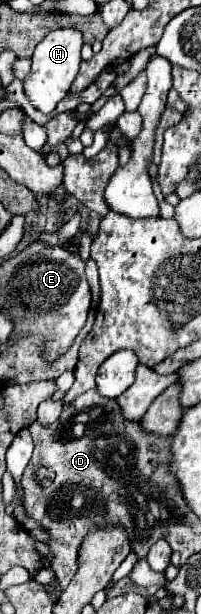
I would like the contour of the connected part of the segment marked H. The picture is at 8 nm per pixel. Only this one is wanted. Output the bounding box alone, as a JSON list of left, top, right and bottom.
[23,28,81,114]

